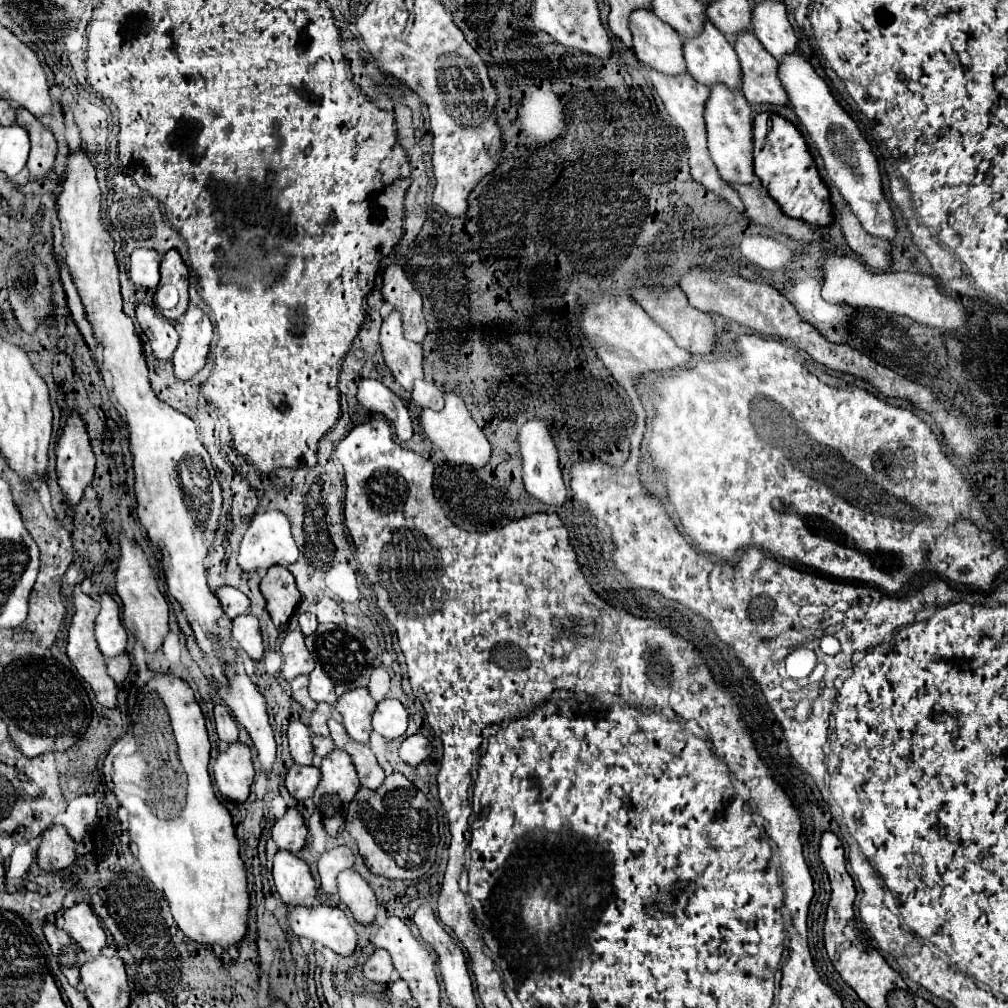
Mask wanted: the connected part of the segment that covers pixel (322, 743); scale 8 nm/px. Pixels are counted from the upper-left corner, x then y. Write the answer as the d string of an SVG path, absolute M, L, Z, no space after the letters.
M312 737L312 745L314 745L314 753L322 759L322 757L326 757L332 749L334 749L334 743L332 743L332 739L328 739L328 737Z

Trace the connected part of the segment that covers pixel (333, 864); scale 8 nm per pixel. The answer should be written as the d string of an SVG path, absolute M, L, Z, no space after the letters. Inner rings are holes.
M334 847L328 849L320 859L318 859L318 875L322 881L322 889L326 893L336 893L336 877L340 871L350 869L354 865L354 853L346 847Z

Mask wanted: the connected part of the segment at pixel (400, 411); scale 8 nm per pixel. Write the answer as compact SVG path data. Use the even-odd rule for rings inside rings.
M362 379L358 383L358 403L370 413L380 413L394 427L394 433L400 441L408 441L414 433L410 413L400 397L396 397L384 383L374 379Z

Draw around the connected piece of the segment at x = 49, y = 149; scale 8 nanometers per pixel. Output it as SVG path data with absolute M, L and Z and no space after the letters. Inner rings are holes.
M18 107L16 109L16 123L28 131L30 137L30 155L26 167L34 179L44 177L54 167L56 157L56 139L30 111Z

